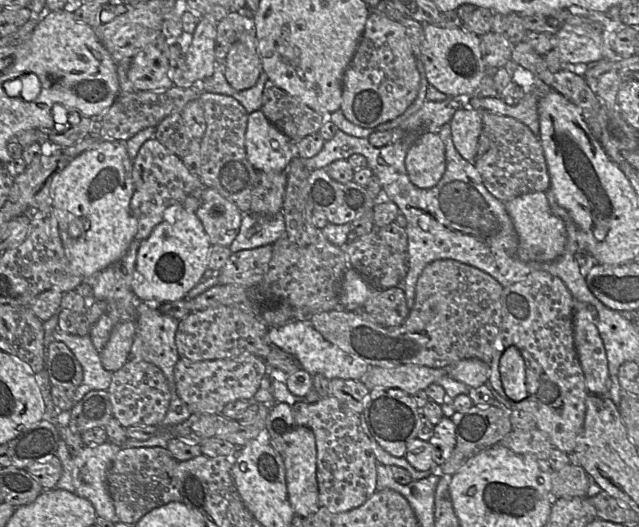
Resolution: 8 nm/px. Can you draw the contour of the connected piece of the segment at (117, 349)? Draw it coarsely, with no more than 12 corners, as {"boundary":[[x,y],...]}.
{"boundary":[[134,320],[115,325],[101,352],[106,370],[129,360]]}

